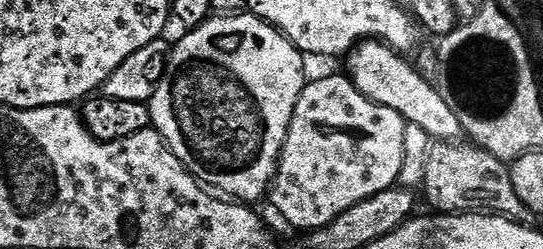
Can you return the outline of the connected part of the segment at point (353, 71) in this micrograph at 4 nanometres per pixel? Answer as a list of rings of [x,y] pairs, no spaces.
[[[365,39],[348,52],[346,75],[367,99],[386,105],[386,109],[394,109],[394,113],[401,115],[405,123],[426,129],[433,141],[459,140],[464,135],[464,126],[458,117],[454,117],[454,109],[446,105],[440,88],[434,85],[431,78],[423,79],[404,59],[407,58],[401,52],[388,47],[383,41]]]

